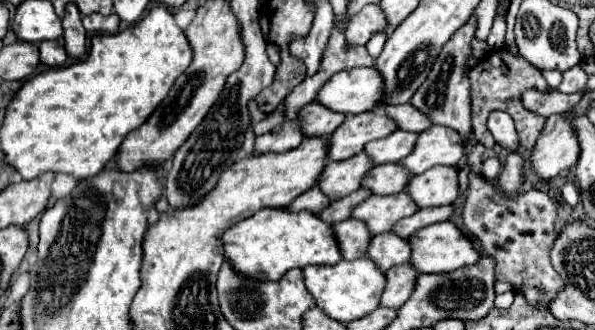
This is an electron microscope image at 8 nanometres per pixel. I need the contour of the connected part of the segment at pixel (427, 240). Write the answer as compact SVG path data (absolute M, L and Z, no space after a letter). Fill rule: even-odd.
M441 222L441 224L431 224L429 228L421 228L421 232L417 232L417 236L409 238L409 242L413 244L413 256L411 256L411 264L415 264L415 268L419 272L429 272L429 274L437 274L437 272L453 272L459 270L463 266L471 266L477 264L481 260L481 252L475 248L473 240L463 234L453 222Z

